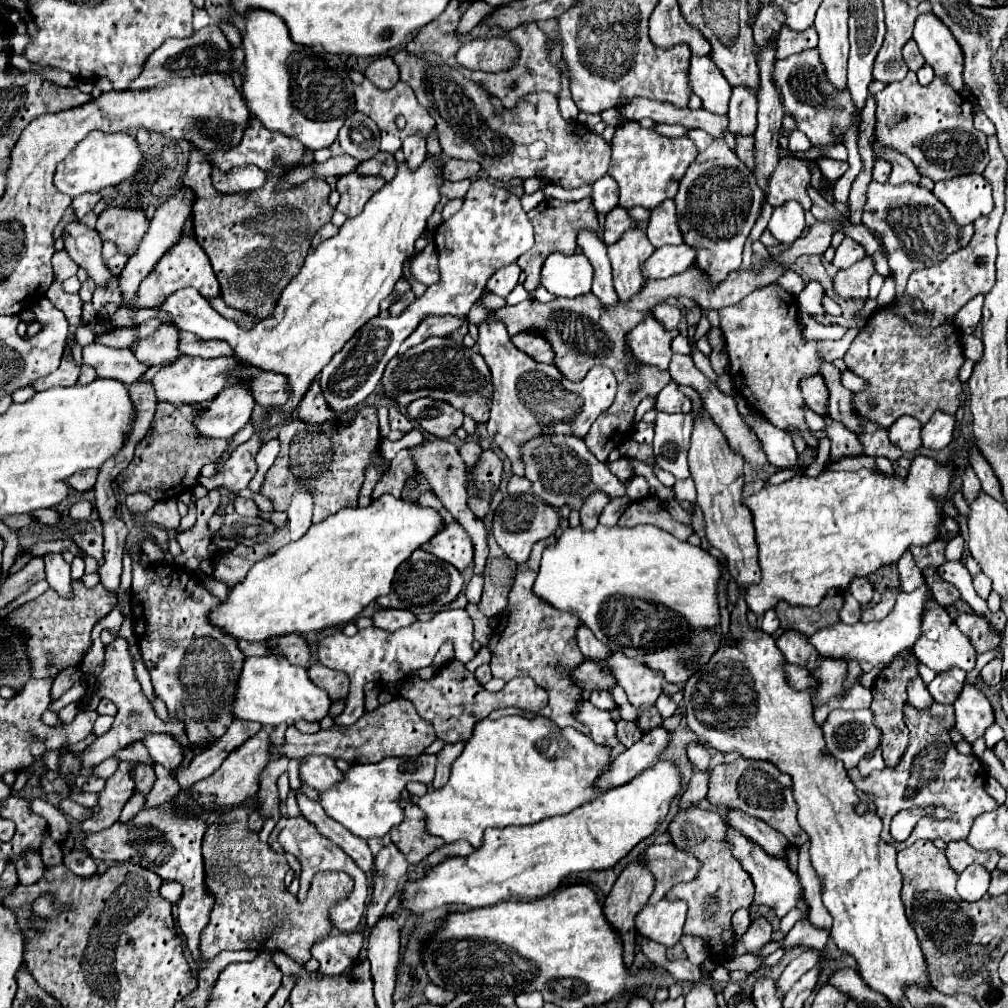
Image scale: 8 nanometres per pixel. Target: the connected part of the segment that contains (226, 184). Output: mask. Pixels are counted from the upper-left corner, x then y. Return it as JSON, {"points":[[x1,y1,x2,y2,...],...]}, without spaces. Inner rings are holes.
{"points":[[243,166,227,174,215,168,211,174,211,180,219,194,239,194,239,192,251,192,251,190,263,188,267,176,263,170,255,166]]}

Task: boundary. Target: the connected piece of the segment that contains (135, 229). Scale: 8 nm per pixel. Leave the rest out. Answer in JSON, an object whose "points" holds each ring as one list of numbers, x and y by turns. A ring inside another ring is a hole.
{"points":[[107,208,99,214,95,228,103,240,117,240,119,244,119,240,125,238,125,250,129,252,137,242,141,242,147,230,147,220,139,208]]}

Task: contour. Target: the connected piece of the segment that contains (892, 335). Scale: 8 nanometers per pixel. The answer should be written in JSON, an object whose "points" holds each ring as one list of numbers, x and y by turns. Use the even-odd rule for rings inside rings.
{"points":[[987,136,991,162,983,176,993,186,995,208,985,218,975,220,975,234,971,242,951,254,947,260,917,270,909,276,907,298,919,298,925,304,923,312,915,312,909,300,897,300,889,308,879,308,869,318,869,328,865,328,845,354,845,364,851,372,865,378,869,388,863,394,853,396,853,406,857,412,877,422,879,426,891,426,897,418,911,414,925,424,935,410,945,410,955,414,959,408,959,396,963,384,957,378,957,370,963,364,963,348,959,342,959,330,953,326,953,316,977,294,987,294,995,284,995,234,1005,208,1005,174,1007,160,999,150,997,136]]}

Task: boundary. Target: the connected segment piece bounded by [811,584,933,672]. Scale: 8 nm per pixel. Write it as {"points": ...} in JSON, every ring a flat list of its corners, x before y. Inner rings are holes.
{"points":[[927,584,919,586,917,590,905,594,899,592,897,596,897,604,893,608,893,612,877,622,857,622,853,626,847,626,843,622,839,622,837,626,831,628,823,628,819,632,815,632,811,636,811,644,819,650,819,654,823,656,831,656,831,658,855,658,859,660,863,672,873,670,879,664,887,664,891,662,901,650,911,648,915,644,915,640,921,634,921,624,923,624,923,614,927,610,927,602,933,598,931,588]]}

